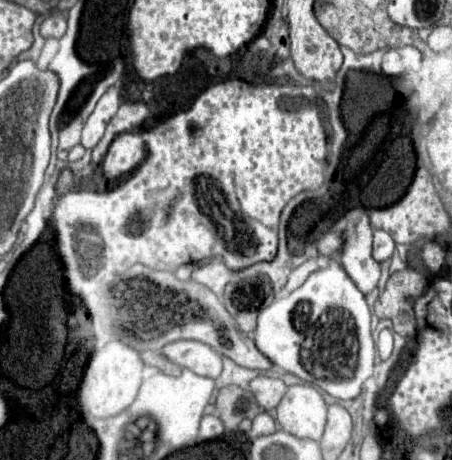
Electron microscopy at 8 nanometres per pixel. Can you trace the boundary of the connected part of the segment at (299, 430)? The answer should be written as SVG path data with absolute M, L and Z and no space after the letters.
M295 384L277 406L277 424L297 436L319 440L327 422L327 404L321 392L309 384Z

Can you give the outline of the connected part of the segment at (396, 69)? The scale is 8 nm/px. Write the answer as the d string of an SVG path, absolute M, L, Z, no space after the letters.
M387 50L385 62L383 62L383 70L385 70L387 76L399 76L401 74L401 60L399 60L399 52L397 50Z

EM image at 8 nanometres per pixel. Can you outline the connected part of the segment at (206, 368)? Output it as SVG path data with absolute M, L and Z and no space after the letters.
M177 340L167 344L161 354L181 366L181 368L189 368L195 374L201 376L209 376L209 378L217 378L221 374L221 354L217 354L211 346L203 344L203 342L195 342L195 340Z

